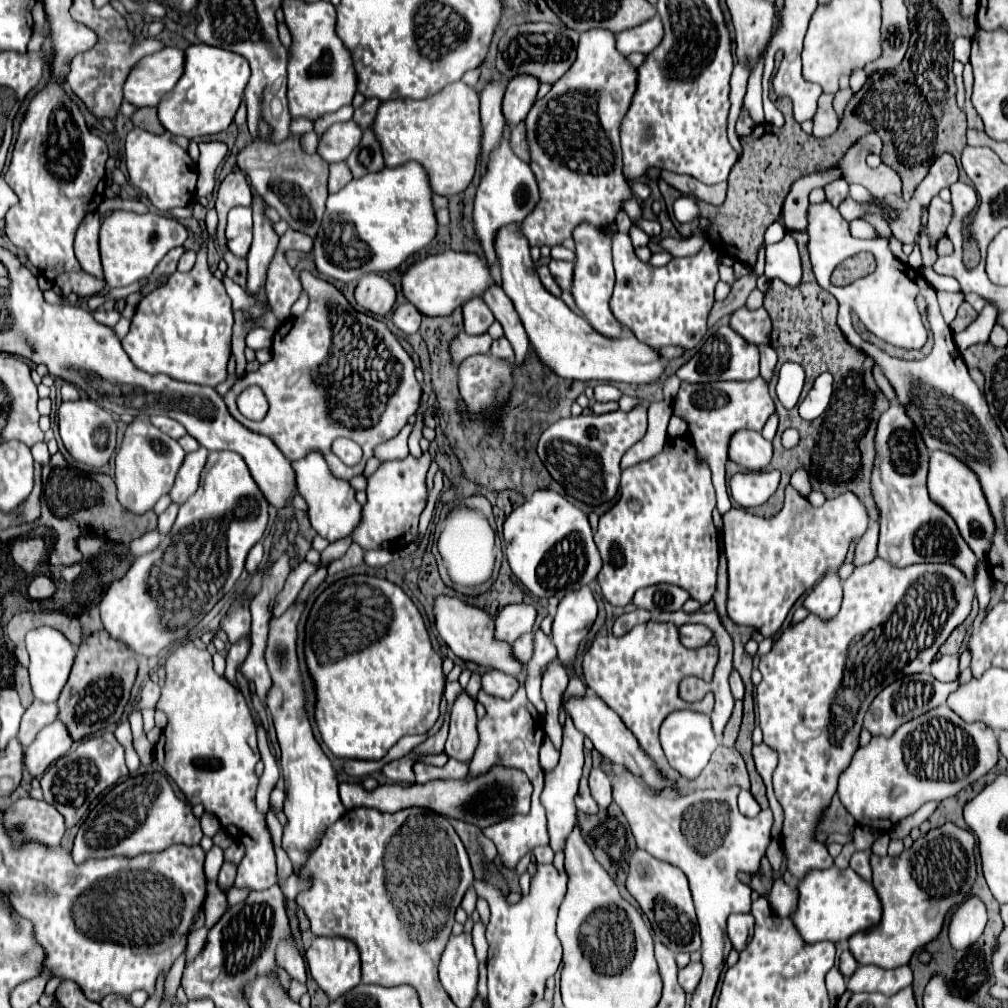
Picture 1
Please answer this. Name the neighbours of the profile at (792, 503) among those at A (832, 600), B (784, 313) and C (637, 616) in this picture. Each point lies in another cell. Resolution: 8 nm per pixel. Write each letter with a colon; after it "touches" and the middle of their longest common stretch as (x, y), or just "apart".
A: touches (821, 579)
B: touches (858, 499)
C: apart

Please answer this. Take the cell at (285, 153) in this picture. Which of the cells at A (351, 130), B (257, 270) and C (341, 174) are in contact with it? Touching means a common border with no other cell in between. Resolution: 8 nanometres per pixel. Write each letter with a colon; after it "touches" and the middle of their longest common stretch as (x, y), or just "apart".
A: touches (322, 158)
B: touches (261, 198)
C: touches (327, 179)

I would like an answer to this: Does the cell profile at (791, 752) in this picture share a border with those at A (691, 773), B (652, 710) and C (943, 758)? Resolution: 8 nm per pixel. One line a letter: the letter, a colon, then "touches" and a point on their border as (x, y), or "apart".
A: apart
B: apart
C: touches (845, 769)

